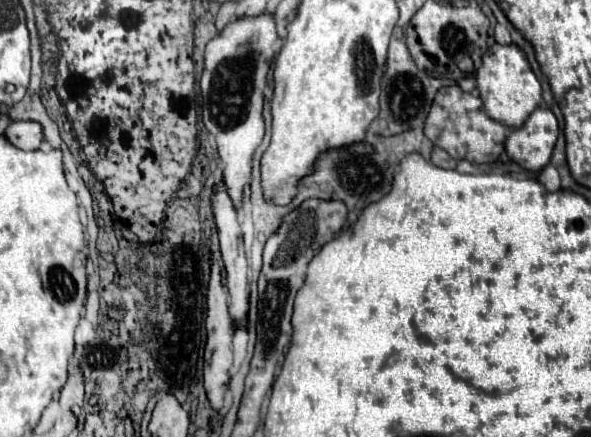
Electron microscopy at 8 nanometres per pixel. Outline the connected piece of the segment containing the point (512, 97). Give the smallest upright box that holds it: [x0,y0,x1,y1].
[476,44,542,128]

